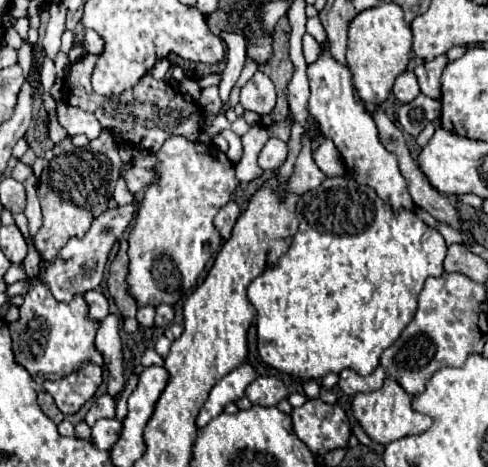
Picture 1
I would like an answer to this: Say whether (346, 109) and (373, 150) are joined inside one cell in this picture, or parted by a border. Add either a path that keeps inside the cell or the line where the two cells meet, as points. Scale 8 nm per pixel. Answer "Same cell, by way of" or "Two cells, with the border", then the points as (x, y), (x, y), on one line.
Same cell, by way of (362, 130)

